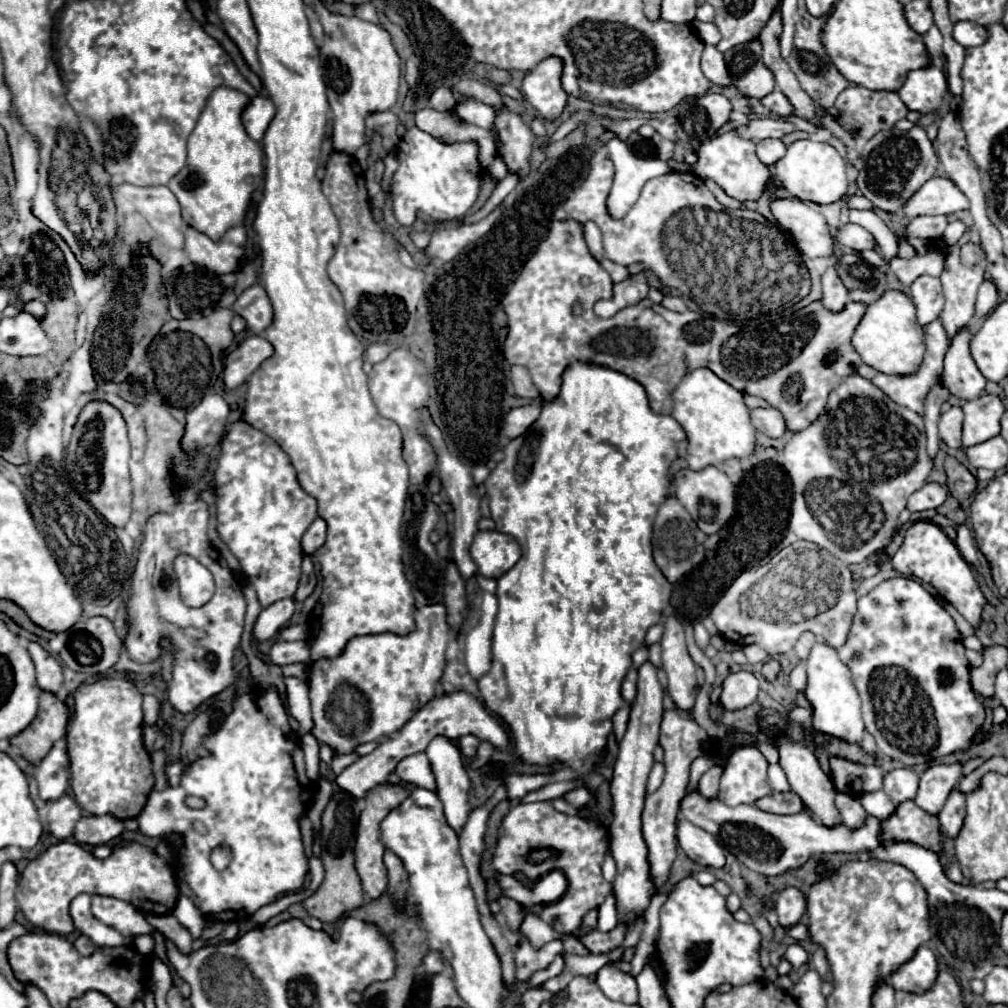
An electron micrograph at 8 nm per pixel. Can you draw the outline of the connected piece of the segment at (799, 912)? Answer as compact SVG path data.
M787 887L779 893L777 903L775 903L775 911L779 915L779 925L783 929L789 929L793 925L799 923L799 919L805 913L805 897L799 889L795 887Z

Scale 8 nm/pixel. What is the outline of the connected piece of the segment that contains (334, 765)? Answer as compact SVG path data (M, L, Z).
M349 753L349 755L333 755L333 759L331 759L331 771L333 771L335 775L339 775L345 767L349 767L351 763L355 763L357 759L359 759L357 753Z

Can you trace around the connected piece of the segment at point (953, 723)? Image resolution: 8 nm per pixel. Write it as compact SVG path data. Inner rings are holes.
M895 577L895 579L887 579L883 583L879 583L871 593L867 593L865 597L859 599L859 609L855 613L855 619L853 619L853 625L851 625L851 631L849 631L849 639L847 643L837 649L839 651L839 657L849 665L851 673L853 673L853 679L855 679L855 685L857 685L857 691L863 699L863 721L865 721L865 727L869 729L869 733L875 737L877 741L877 747L889 755L891 759L897 759L901 761L903 765L907 767L913 767L913 765L919 765L919 763L927 763L931 761L933 757L943 757L943 755L949 755L957 749L963 749L967 751L971 741L975 741L977 737L977 731L979 727L983 725L985 721L985 711L983 711L983 705L977 703L977 697L971 689L971 681L969 681L969 661L965 657L965 647L961 643L961 633L957 631L951 615L933 599L931 593L927 593L915 579L905 579L905 577Z

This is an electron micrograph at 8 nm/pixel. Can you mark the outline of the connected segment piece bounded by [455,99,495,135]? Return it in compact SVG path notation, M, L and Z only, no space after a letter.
M469 99L465 103L459 103L455 107L455 113L459 115L459 119L467 121L467 123L473 123L477 127L483 127L487 129L491 135L495 135L493 131L493 119L495 119L495 111L491 105L485 105L477 99Z

